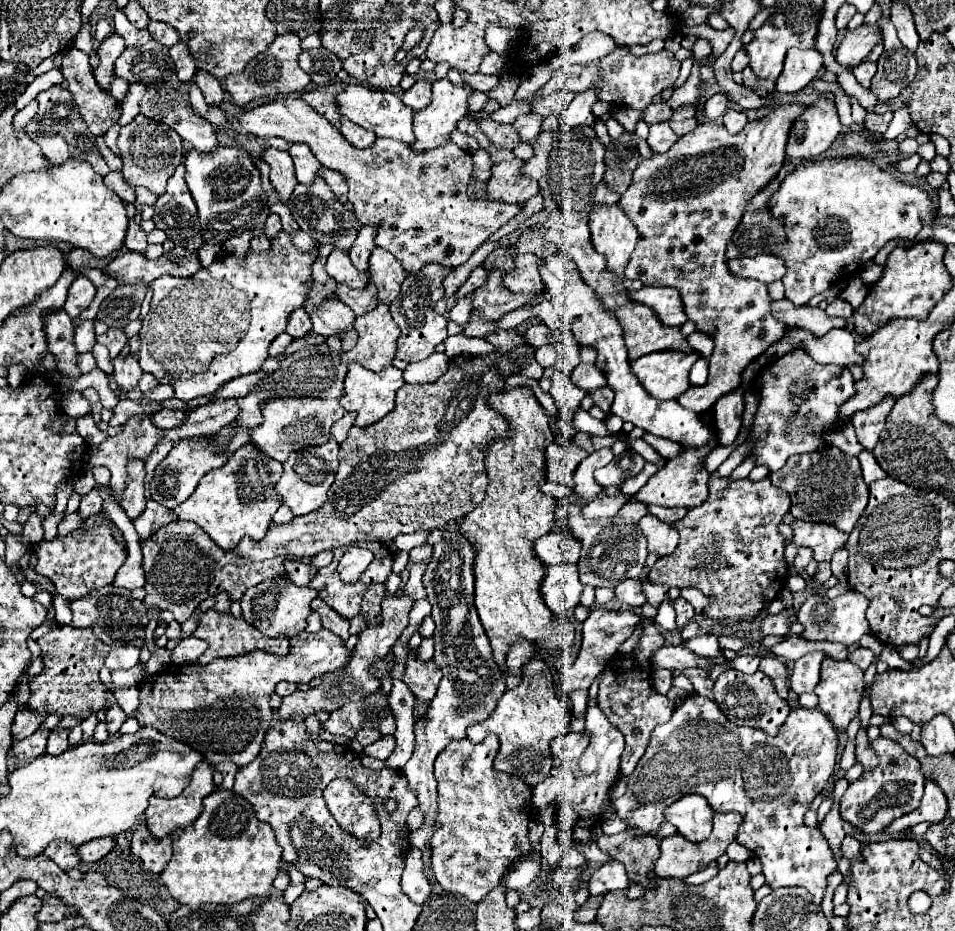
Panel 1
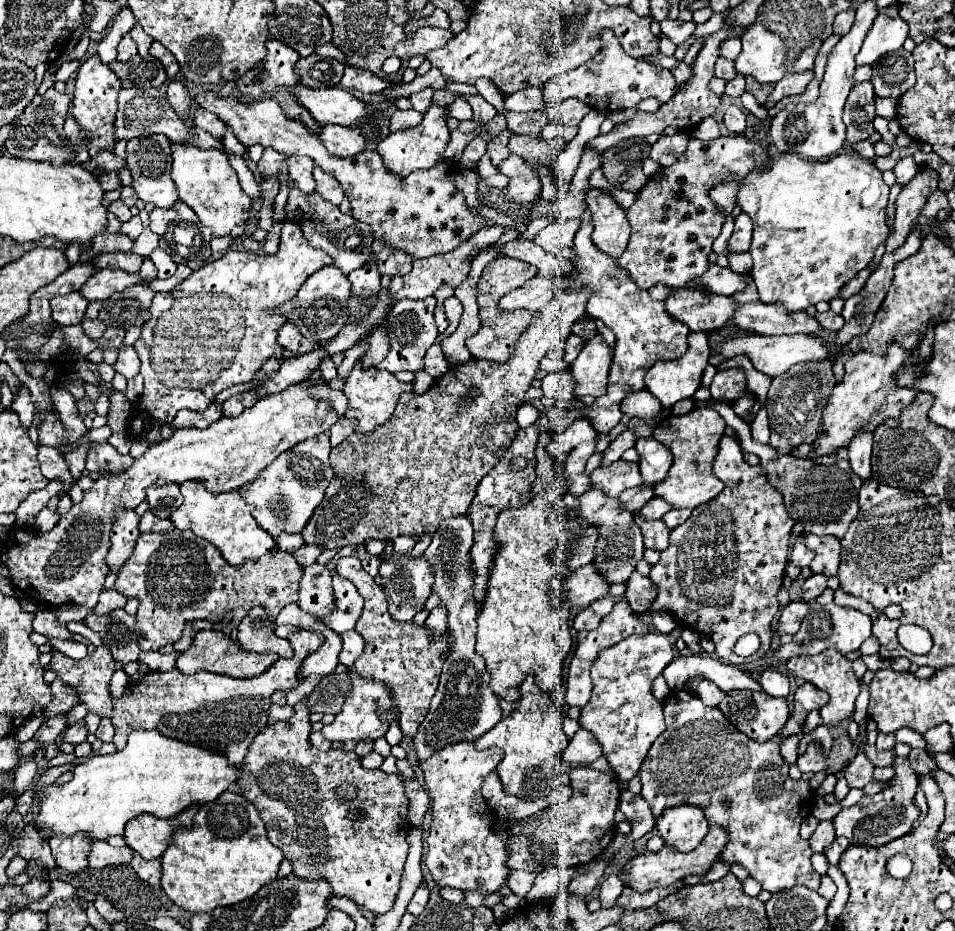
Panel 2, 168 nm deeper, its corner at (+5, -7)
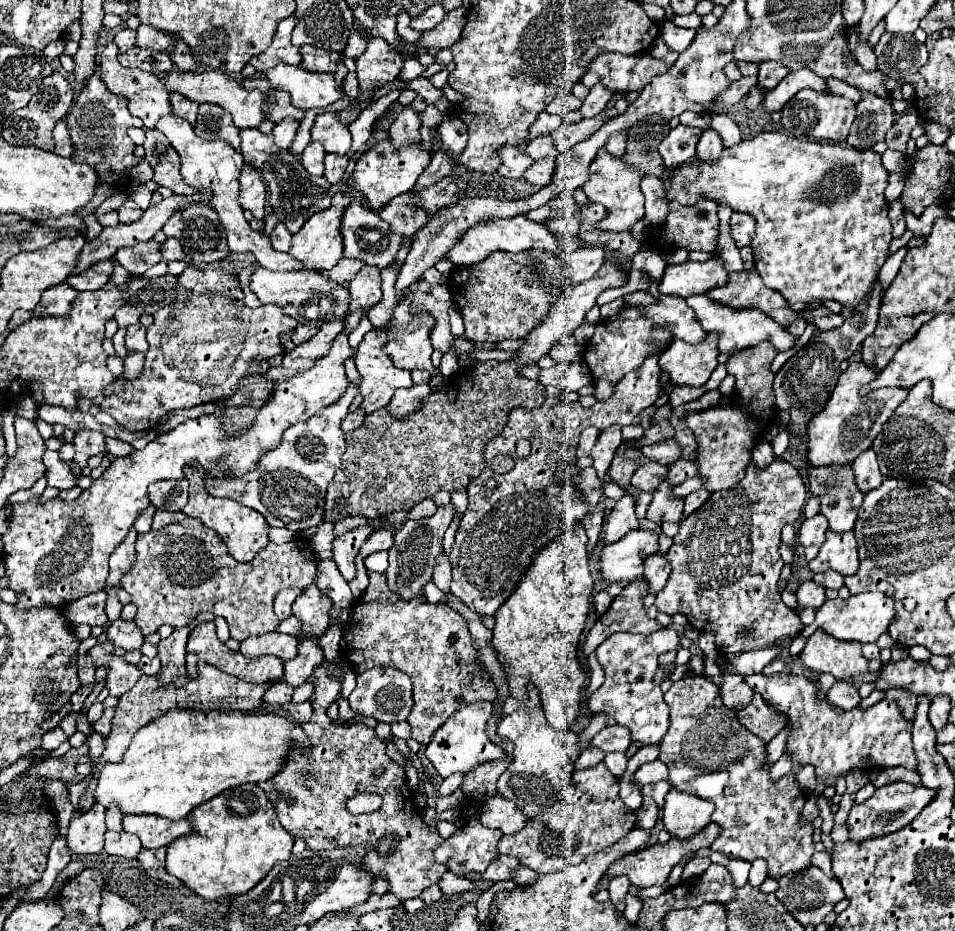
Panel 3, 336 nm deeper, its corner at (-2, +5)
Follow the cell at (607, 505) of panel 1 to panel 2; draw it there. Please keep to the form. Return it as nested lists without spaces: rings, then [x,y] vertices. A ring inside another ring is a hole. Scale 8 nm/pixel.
[[[654,486],[644,488],[644,490],[642,488],[632,488],[632,490],[628,490],[628,492],[624,492],[620,496],[620,500],[624,502],[624,506],[628,510],[632,510],[632,512],[638,512],[652,498],[654,498]]]

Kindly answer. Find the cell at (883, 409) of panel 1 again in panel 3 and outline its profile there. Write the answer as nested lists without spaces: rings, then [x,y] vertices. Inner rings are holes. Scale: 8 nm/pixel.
[[[867,448],[867,452],[861,452],[859,458],[855,458],[853,470],[855,470],[855,482],[859,484],[859,490],[863,494],[877,488],[879,482],[883,480],[881,472],[877,468],[877,456],[875,456],[873,448]]]

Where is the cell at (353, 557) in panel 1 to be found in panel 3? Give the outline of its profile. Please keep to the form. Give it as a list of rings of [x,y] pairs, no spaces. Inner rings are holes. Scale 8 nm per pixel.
[[[369,572],[369,586],[351,606],[351,622],[341,638],[341,656],[363,672],[371,666],[393,666],[405,672],[413,682],[415,704],[407,718],[411,738],[427,744],[433,732],[455,712],[459,704],[477,700],[495,700],[497,688],[489,680],[477,678],[475,666],[479,662],[477,648],[473,646],[467,620],[449,606],[433,606],[425,598],[403,602],[397,598],[385,580],[385,574]]]

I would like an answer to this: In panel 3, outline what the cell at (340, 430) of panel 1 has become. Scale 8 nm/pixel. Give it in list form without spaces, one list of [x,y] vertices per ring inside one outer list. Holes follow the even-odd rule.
[[[357,408],[355,412],[349,412],[347,414],[347,418],[341,424],[341,430],[343,432],[351,432],[351,430],[359,428],[363,424],[363,420],[365,420],[365,412],[363,412],[363,408]]]

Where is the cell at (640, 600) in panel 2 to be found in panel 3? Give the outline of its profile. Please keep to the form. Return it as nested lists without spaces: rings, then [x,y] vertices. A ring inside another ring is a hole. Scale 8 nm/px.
[[[649,556],[645,560],[645,572],[643,572],[643,578],[649,584],[647,592],[657,594],[659,590],[663,590],[667,584],[669,572],[671,572],[671,566],[663,556]]]

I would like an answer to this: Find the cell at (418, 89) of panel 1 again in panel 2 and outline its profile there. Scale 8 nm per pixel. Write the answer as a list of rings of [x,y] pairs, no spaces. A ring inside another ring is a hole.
[[[396,110],[390,118],[390,132],[398,132],[398,130],[406,130],[406,128],[414,128],[422,122],[422,114],[418,110]]]

